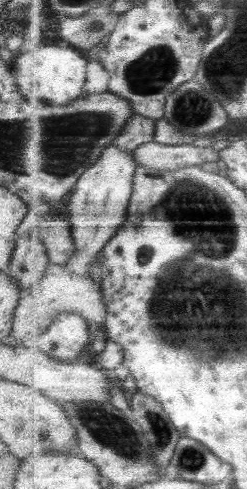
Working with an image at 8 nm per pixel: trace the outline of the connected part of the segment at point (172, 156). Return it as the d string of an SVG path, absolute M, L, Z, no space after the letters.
M159 141L142 145L134 151L138 165L163 171L177 171L195 165L203 165L206 160L217 161L220 151L212 146L197 147L193 144L167 144Z

